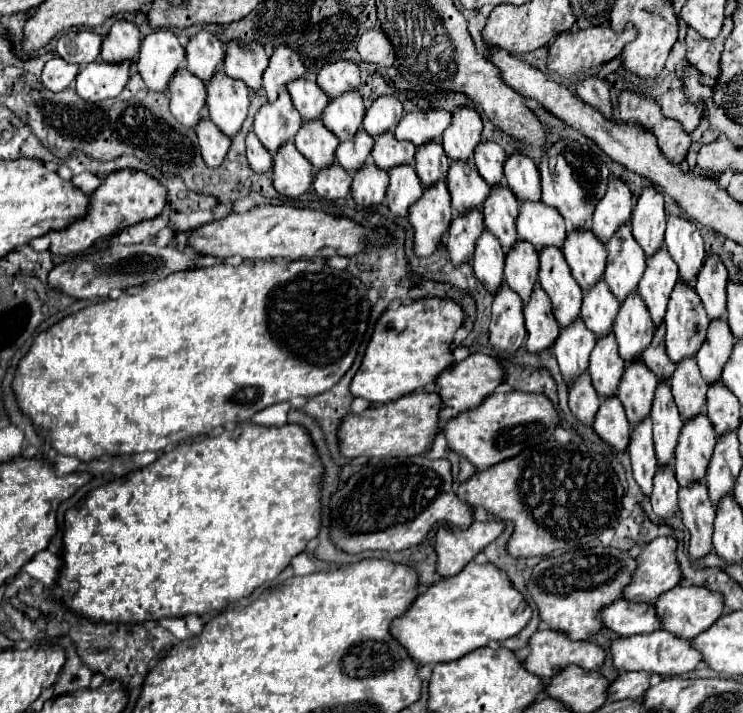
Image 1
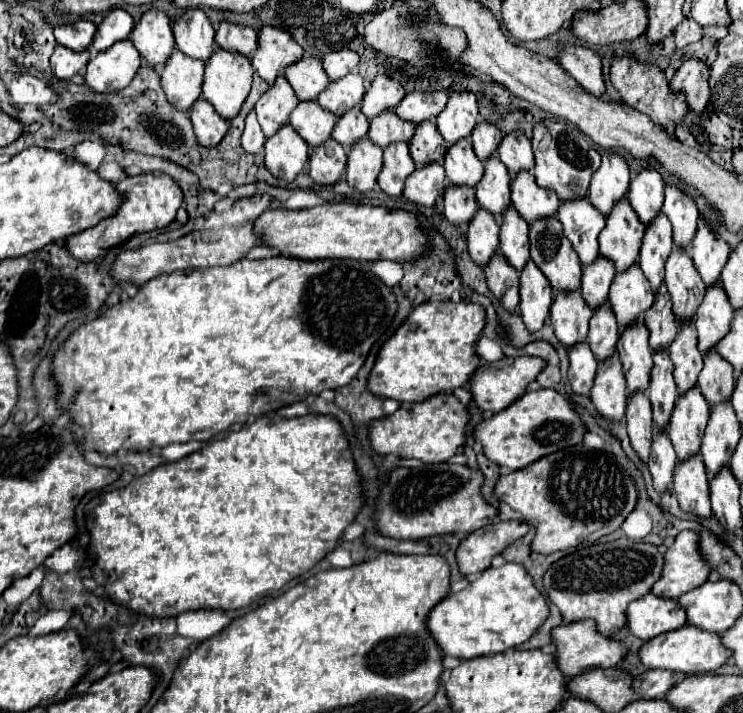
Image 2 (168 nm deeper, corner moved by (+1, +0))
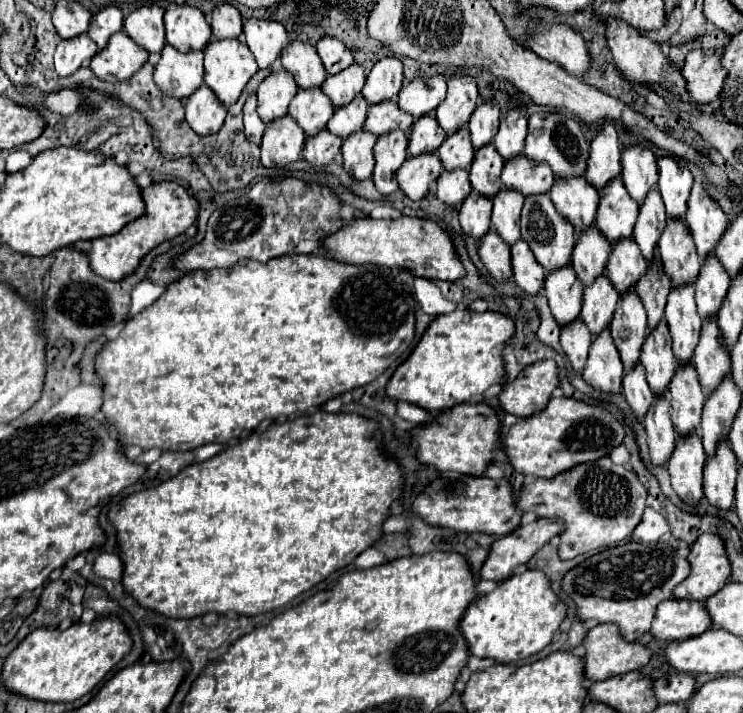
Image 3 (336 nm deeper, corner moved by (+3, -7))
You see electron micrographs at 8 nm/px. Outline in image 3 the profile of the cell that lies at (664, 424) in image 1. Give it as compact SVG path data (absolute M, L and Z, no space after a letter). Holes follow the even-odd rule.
M660 319L656 329L648 333L640 351L640 363L646 367L646 379L652 391L656 395L666 395L668 383L676 371L676 357L672 353L672 337L664 319Z

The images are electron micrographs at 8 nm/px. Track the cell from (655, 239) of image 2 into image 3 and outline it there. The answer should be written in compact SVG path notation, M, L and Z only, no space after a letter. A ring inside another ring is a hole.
M652 187L646 201L640 205L640 215L634 225L634 241L640 245L644 259L650 263L654 257L654 247L666 225L666 209L660 197L660 189Z

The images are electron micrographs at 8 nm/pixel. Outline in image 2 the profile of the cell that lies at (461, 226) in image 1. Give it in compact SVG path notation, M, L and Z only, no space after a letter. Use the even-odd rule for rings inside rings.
M450 186L446 188L444 192L444 198L442 198L442 204L444 204L444 216L450 224L458 226L458 228L464 228L468 226L470 218L474 218L476 210L478 210L478 202L474 198L474 190L466 188L466 186Z

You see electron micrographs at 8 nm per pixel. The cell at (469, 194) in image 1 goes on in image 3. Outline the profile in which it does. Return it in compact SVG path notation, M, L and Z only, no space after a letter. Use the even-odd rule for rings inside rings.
M468 127L460 129L460 133L452 133L452 137L446 137L438 149L438 155L446 171L468 169L474 159L474 147L470 143Z

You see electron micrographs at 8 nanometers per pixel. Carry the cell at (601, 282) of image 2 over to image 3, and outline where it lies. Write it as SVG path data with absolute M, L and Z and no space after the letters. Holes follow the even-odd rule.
M596 225L588 229L588 233L580 233L572 249L572 267L584 285L590 285L598 275L604 273L610 251L612 245L604 241L604 235L600 235Z

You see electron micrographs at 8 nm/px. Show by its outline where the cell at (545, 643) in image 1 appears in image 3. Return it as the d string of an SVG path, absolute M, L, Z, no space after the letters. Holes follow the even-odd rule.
M602 623L594 629L588 631L584 643L586 647L586 655L584 655L584 661L586 661L586 679L588 681L604 681L604 679L610 679L614 675L620 675L620 673L628 673L628 671L634 671L634 669L640 669L644 667L650 657L652 657L652 649L634 641L634 643L628 643L620 637L620 629L618 625L612 625L612 623Z

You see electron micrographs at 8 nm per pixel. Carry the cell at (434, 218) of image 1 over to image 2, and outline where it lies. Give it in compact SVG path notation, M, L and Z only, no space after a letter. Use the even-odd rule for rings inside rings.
M430 164L416 170L404 186L404 198L418 206L432 208L446 190L446 176L442 164Z

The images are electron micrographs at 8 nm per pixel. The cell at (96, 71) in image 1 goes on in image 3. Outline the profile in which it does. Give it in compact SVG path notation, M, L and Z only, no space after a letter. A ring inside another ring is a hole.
M124 31L114 33L112 41L104 49L100 49L90 63L90 69L96 73L102 81L124 81L132 77L146 61L148 51L140 45L136 45Z

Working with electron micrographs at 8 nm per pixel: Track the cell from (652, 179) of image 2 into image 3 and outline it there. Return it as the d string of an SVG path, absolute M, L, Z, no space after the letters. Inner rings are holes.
M630 145L622 149L622 181L634 201L642 203L648 189L658 181L656 157L650 149L640 145Z

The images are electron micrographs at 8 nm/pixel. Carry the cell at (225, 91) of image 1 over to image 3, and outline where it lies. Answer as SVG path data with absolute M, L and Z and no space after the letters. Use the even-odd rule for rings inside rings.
M240 39L210 41L204 49L204 83L218 95L218 99L226 107L230 107L240 97L240 91L256 71L256 59L252 57L248 45L244 45Z

